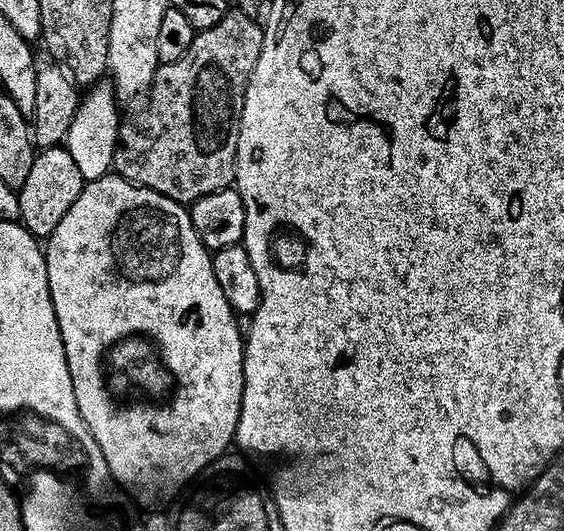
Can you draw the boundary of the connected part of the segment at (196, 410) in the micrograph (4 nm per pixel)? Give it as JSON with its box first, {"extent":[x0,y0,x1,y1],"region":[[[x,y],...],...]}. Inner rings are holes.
{"extent":[44,173,244,504],"region":[[[107,173],[99,179],[89,180],[83,186],[72,209],[64,213],[60,225],[56,225],[56,229],[52,229],[45,240],[44,254],[48,269],[48,289],[68,361],[68,373],[72,377],[72,389],[76,393],[76,405],[80,409],[80,417],[84,417],[84,425],[88,425],[96,445],[100,445],[100,453],[104,453],[111,480],[135,504],[162,503],[174,494],[175,498],[209,463],[227,454],[229,447],[226,446],[229,443],[235,442],[234,434],[238,428],[244,385],[244,336],[237,332],[236,312],[228,305],[228,297],[224,297],[220,281],[216,281],[211,252],[200,241],[190,220],[189,210],[183,204],[152,189],[139,187],[124,177]]]}

